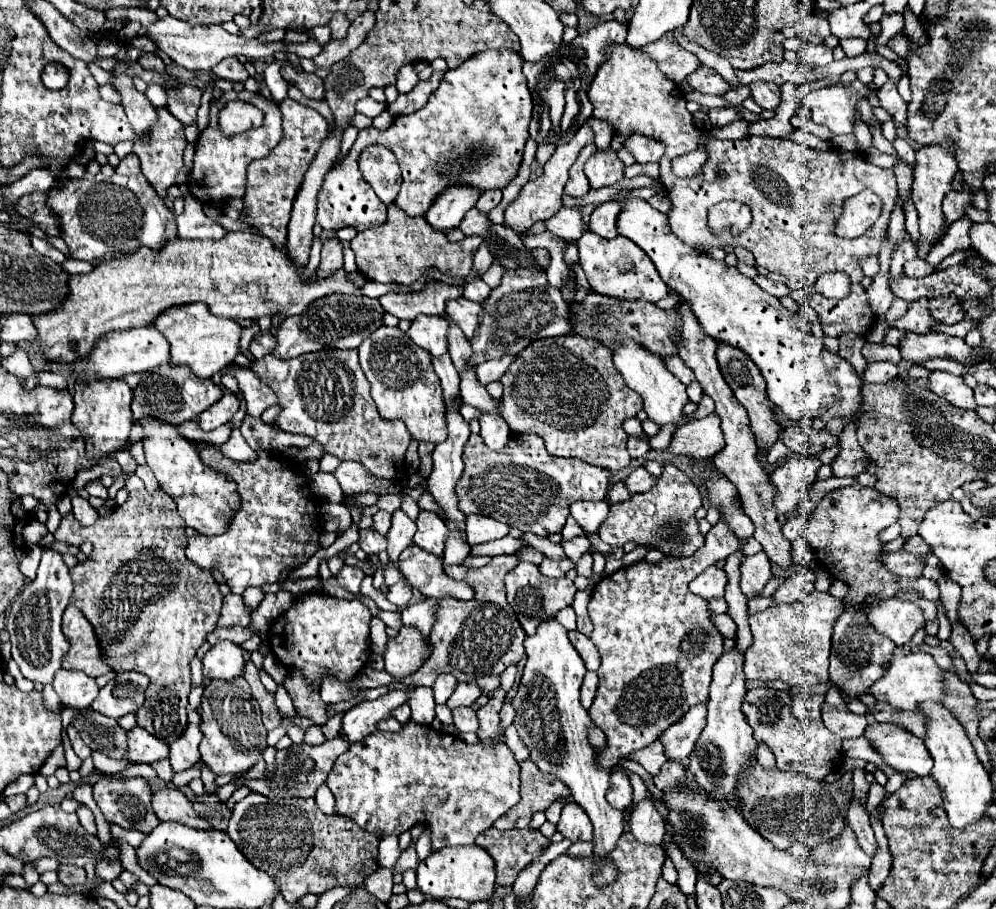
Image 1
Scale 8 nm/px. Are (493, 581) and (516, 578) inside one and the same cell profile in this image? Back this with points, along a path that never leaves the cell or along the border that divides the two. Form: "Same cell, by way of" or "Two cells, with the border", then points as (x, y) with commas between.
Two cells, with the border (520, 560), (520, 563), (505, 575), (504, 582), (508, 602), (515, 610), (517, 619), (521, 627), (523, 627), (526, 636)

